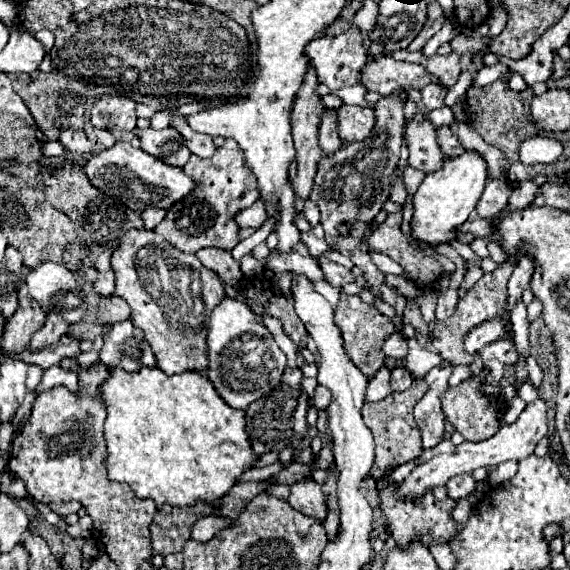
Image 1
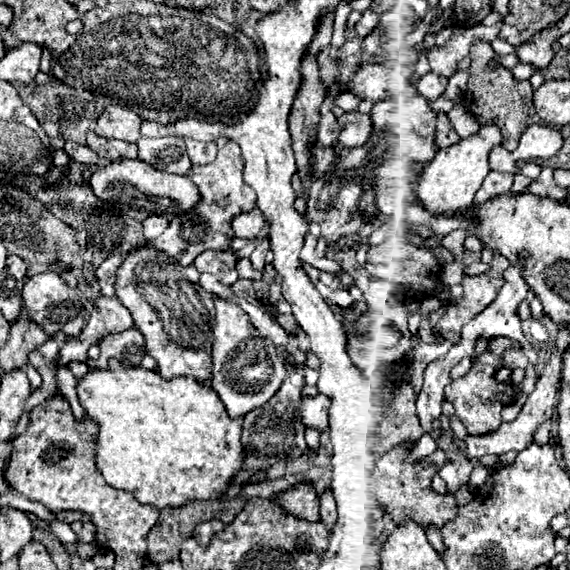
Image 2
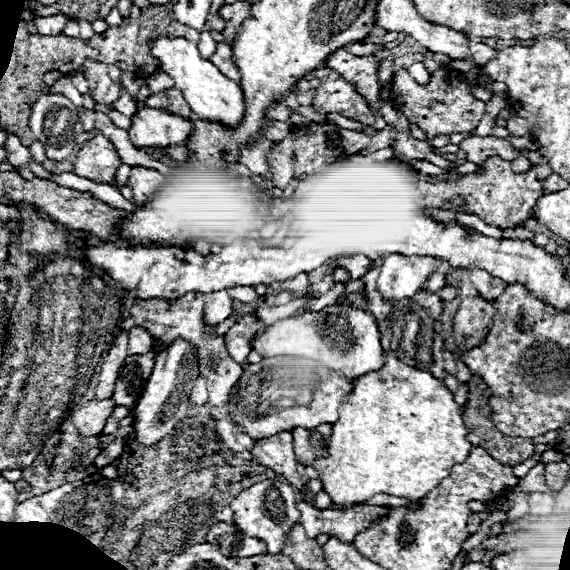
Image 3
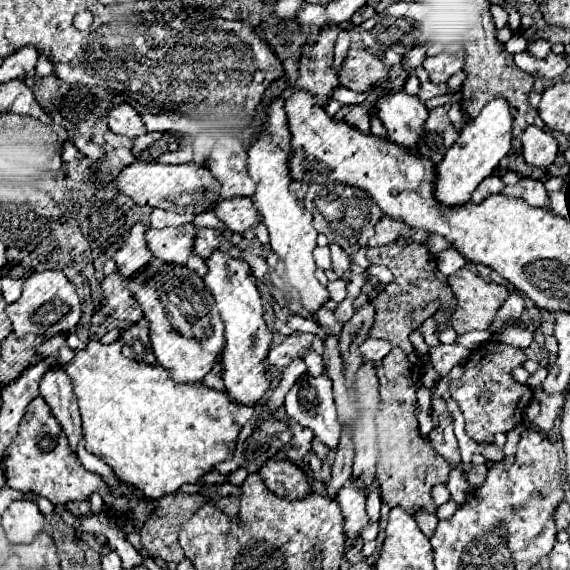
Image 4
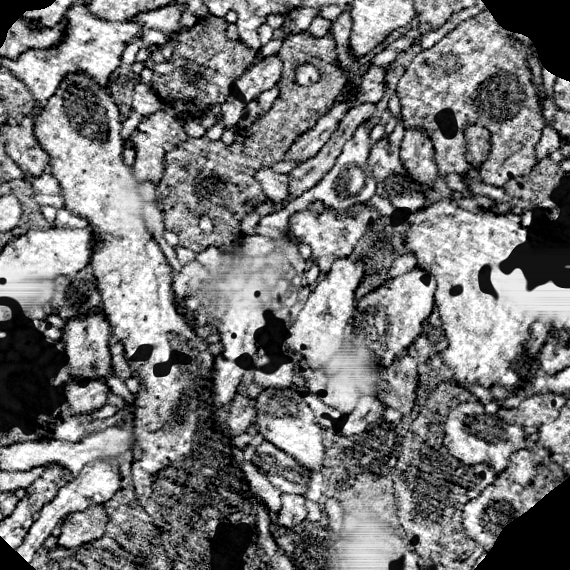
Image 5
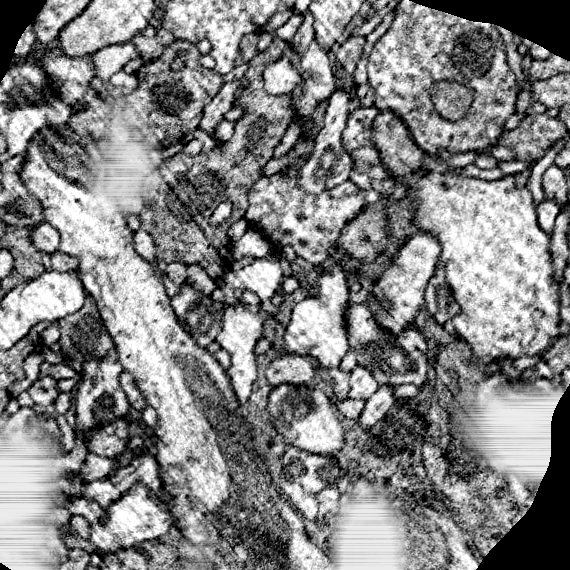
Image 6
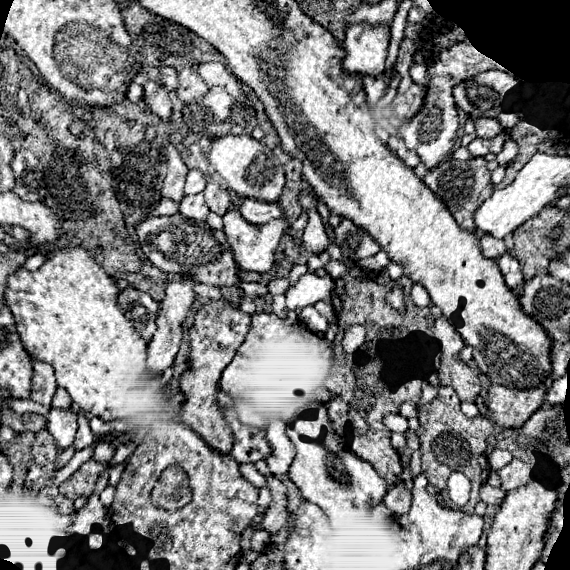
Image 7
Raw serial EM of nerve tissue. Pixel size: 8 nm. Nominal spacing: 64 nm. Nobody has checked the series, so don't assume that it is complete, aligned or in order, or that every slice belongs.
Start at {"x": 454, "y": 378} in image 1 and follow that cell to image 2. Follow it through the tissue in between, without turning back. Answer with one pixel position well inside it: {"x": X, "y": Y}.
{"x": 464, "y": 367}

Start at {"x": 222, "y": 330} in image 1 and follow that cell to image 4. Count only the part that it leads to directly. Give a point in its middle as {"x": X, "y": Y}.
{"x": 229, "y": 279}

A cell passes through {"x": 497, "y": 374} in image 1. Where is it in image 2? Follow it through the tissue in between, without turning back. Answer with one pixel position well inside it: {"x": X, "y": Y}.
{"x": 499, "y": 345}

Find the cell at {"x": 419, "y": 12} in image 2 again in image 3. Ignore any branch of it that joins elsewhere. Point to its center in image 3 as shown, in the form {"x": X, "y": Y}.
{"x": 54, "y": 118}

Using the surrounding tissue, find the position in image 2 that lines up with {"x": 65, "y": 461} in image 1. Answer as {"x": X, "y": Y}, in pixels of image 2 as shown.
{"x": 64, "y": 469}

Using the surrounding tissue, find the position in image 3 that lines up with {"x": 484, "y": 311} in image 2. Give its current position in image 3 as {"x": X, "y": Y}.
{"x": 358, "y": 93}

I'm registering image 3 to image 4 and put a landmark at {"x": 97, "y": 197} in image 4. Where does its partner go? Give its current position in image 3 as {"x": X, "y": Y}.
{"x": 167, "y": 448}

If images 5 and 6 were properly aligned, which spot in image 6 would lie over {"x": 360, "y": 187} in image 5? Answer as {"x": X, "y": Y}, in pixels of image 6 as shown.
{"x": 337, "y": 172}

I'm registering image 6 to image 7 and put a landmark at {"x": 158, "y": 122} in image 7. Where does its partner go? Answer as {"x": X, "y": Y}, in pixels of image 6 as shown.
{"x": 368, "y": 469}

